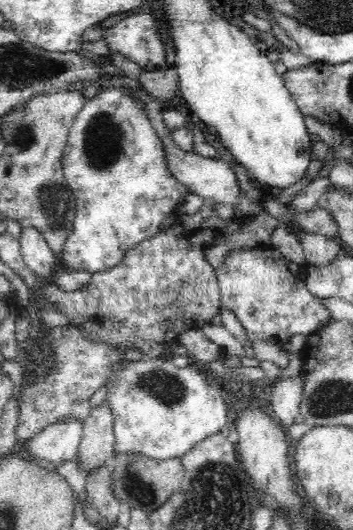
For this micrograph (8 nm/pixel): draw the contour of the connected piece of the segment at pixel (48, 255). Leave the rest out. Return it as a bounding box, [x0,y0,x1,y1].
[20,227,57,282]

